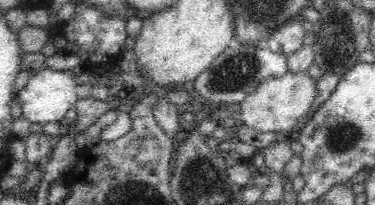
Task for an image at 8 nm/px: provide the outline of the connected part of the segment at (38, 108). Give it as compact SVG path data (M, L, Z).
M45 67L31 73L27 85L18 92L24 115L31 123L49 123L61 121L79 99L76 80L67 71Z

